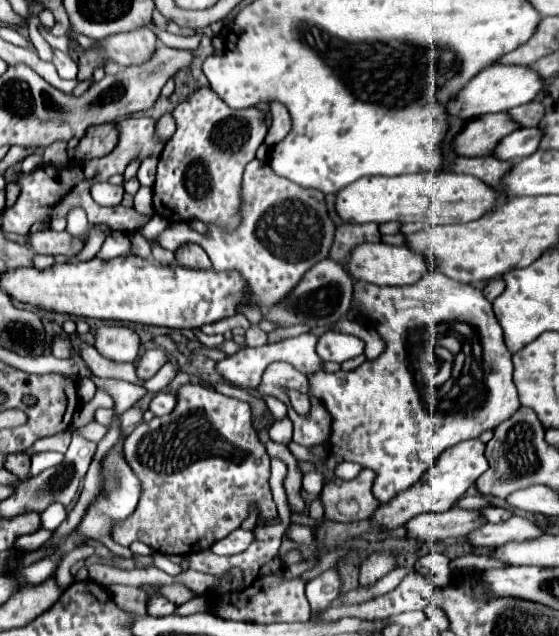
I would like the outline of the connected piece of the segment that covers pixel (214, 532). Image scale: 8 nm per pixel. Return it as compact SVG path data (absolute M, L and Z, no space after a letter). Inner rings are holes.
M200 384L180 386L176 392L176 410L164 418L152 418L150 422L136 426L124 440L124 458L128 458L128 464L140 478L142 492L132 516L124 522L116 522L116 530L112 530L112 540L122 546L140 540L160 554L184 556L210 548L216 540L224 538L228 528L240 528L252 504L258 506L260 520L278 520L268 486L270 456L252 428L250 406L246 402L208 390Z

